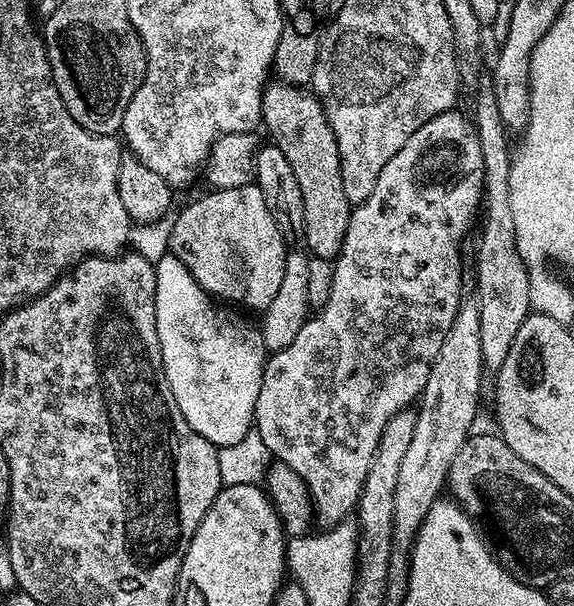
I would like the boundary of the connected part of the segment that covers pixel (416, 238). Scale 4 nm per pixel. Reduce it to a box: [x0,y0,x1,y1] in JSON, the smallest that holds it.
[254,110,473,529]

